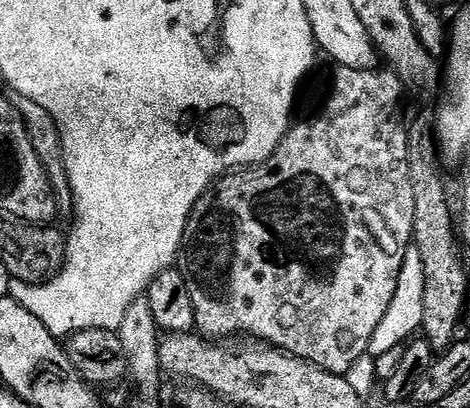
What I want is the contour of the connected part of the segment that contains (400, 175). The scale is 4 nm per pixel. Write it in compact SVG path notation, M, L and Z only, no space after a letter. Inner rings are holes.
M338 67L336 71L333 85L329 88L329 97L325 100L325 109L318 116L313 116L302 124L294 123L275 154L271 154L271 158L267 158L262 164L253 165L252 168L234 170L222 176L201 195L199 202L195 202L189 215L190 221L195 223L190 222L186 226L181 239L179 271L183 274L183 282L187 282L187 290L195 306L195 328L200 335L218 342L240 336L263 340L283 352L309 360L323 370L345 376L356 366L357 359L368 353L372 335L383 321L391 298L395 295L404 252L413 238L415 194L411 190L407 162L410 121L407 116L405 120L405 108L401 105L401 80L392 71L375 72L372 67Z

